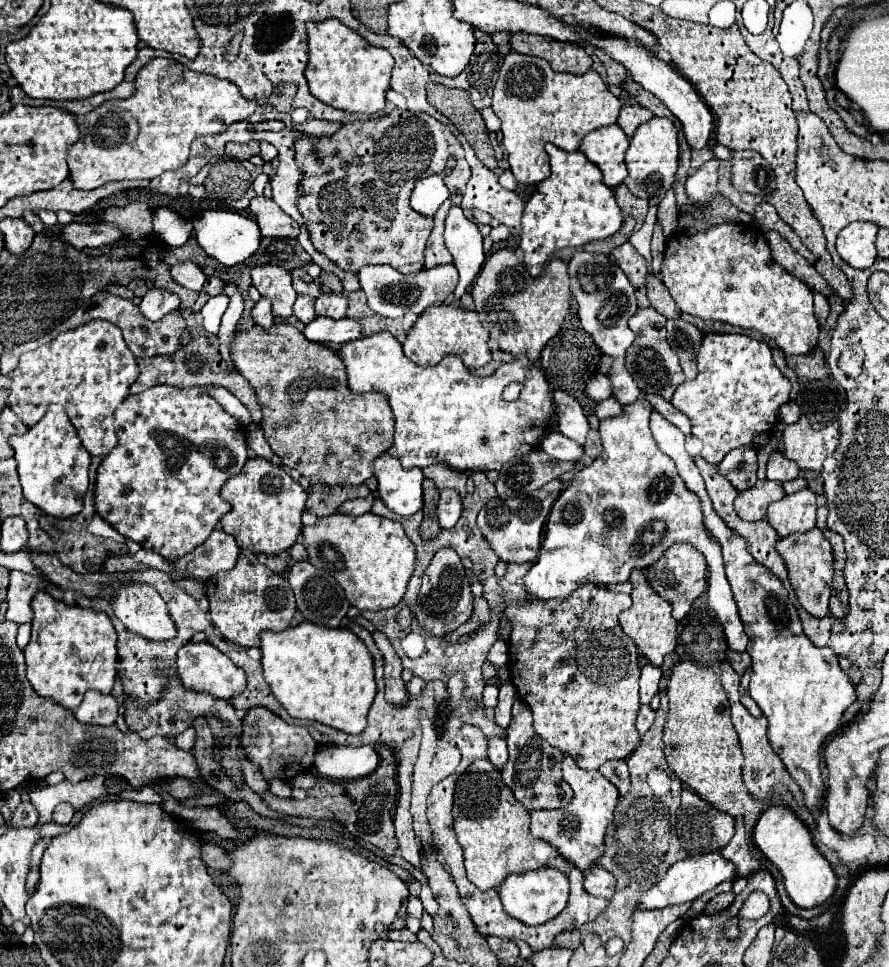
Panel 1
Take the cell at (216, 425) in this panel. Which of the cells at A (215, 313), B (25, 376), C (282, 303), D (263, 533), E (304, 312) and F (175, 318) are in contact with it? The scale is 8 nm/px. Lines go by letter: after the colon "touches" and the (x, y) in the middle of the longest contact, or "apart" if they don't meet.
A: apart
B: touches (114, 426)
C: apart
D: touches (223, 485)
E: apart
F: apart

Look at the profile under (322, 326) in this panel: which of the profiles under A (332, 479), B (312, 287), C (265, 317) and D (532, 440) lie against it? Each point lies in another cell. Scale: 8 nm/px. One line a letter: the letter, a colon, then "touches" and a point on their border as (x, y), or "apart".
A: touches (311, 340)
B: apart
C: apart
D: touches (353, 340)

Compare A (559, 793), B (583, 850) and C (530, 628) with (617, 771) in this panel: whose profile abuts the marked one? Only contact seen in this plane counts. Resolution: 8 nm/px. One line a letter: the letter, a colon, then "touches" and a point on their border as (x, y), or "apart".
A: apart
B: touches (609, 781)
C: touches (610, 760)

